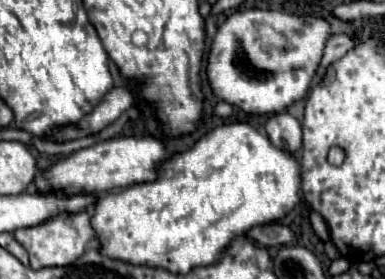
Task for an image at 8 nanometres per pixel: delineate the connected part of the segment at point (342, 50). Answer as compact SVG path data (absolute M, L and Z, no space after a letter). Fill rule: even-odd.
M335 34L335 36L331 36L327 40L327 46L325 46L325 54L323 54L319 72L323 72L335 60L343 58L343 54L347 54L351 48L355 48L355 38L353 36L349 36L349 34Z

